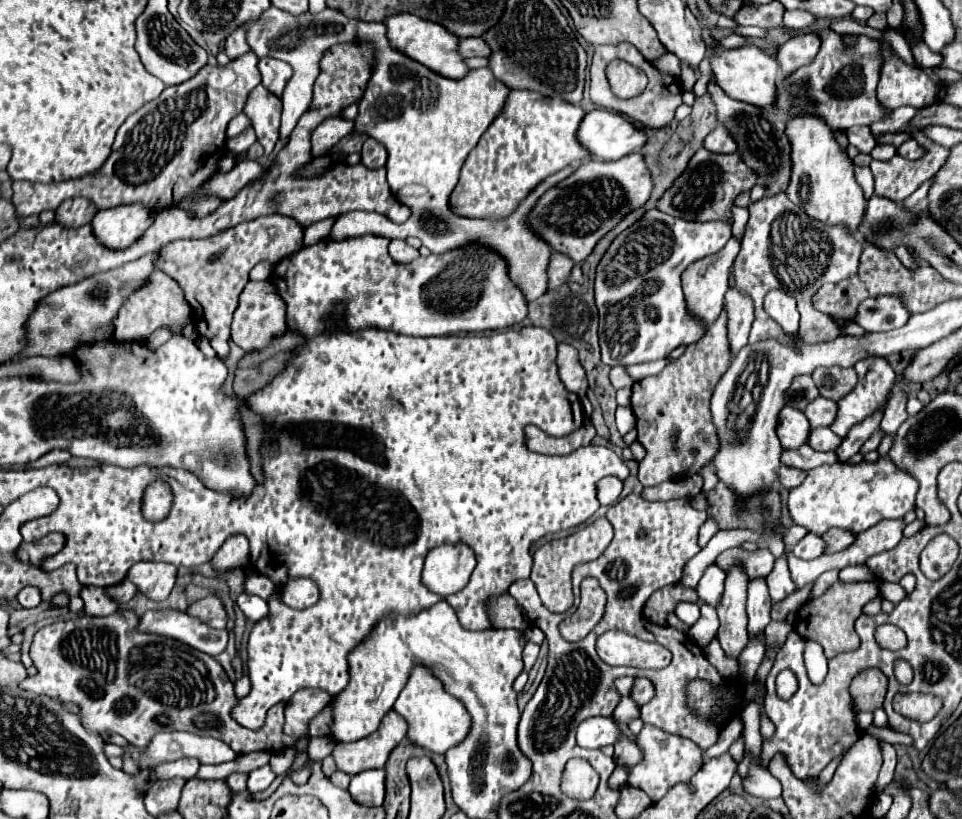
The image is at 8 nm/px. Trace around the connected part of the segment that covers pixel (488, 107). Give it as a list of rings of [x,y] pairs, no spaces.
[[[323,9],[317,15],[303,15],[299,21],[309,21],[305,35],[305,43],[309,51],[325,53],[333,45],[339,43],[369,43],[375,51],[373,61],[373,75],[363,91],[363,97],[357,101],[359,113],[355,117],[353,133],[363,133],[367,137],[377,139],[387,149],[387,181],[395,197],[411,207],[413,215],[397,225],[391,221],[369,221],[363,223],[365,213],[347,213],[341,217],[329,217],[317,221],[305,229],[303,245],[311,247],[313,243],[329,237],[333,239],[349,239],[357,235],[381,235],[387,239],[405,239],[409,235],[419,237],[421,243],[435,255],[483,243],[491,251],[499,253],[507,267],[509,277],[527,301],[535,301],[547,289],[545,267],[549,263],[549,245],[541,243],[537,235],[527,225],[527,215],[539,197],[551,187],[557,185],[574,172],[573,168],[565,167],[556,174],[543,180],[527,196],[520,206],[507,215],[505,219],[471,219],[459,217],[449,209],[449,195],[455,189],[461,163],[469,155],[469,151],[477,145],[479,137],[485,133],[489,123],[497,117],[505,103],[505,95],[509,89],[493,79],[491,71],[485,69],[471,69],[463,79],[447,79],[441,77],[405,55],[397,55],[397,51],[389,51],[389,43],[385,43],[385,25],[381,23],[365,23],[365,21],[351,21],[349,17],[341,15],[333,9]]]

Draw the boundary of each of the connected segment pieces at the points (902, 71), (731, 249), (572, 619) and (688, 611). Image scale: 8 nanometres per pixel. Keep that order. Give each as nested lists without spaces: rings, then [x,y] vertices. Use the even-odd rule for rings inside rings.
[[[883,43],[883,71],[877,85],[879,101],[897,109],[901,105],[931,105],[937,101],[937,85],[919,69],[905,65],[889,43]]]
[[[731,237],[727,241],[727,245],[713,253],[713,255],[707,255],[695,263],[691,263],[685,273],[681,275],[683,279],[683,289],[685,289],[685,297],[687,297],[687,303],[689,303],[689,311],[693,311],[693,315],[697,315],[699,319],[705,319],[705,323],[715,323],[719,313],[723,311],[723,305],[725,305],[725,293],[729,289],[729,273],[731,273],[731,265],[735,261],[735,257],[739,255],[741,251],[741,239],[739,237]]]
[[[585,579],[581,583],[581,603],[579,609],[565,617],[559,625],[559,633],[565,641],[583,639],[601,619],[605,607],[605,593],[595,579]]]
[[[677,603],[675,605],[675,615],[685,625],[693,625],[699,619],[699,607],[697,607],[697,603],[681,603],[681,605]]]

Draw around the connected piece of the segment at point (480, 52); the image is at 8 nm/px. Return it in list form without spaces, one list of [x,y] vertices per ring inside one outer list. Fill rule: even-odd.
[[[465,37],[465,39],[459,39],[459,55],[461,57],[487,57],[489,47],[485,47],[485,41],[481,37]]]

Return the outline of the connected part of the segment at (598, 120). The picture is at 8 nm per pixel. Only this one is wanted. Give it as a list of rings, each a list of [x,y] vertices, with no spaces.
[[[593,109],[585,113],[577,129],[577,141],[593,159],[615,161],[645,145],[645,135],[619,113]]]

